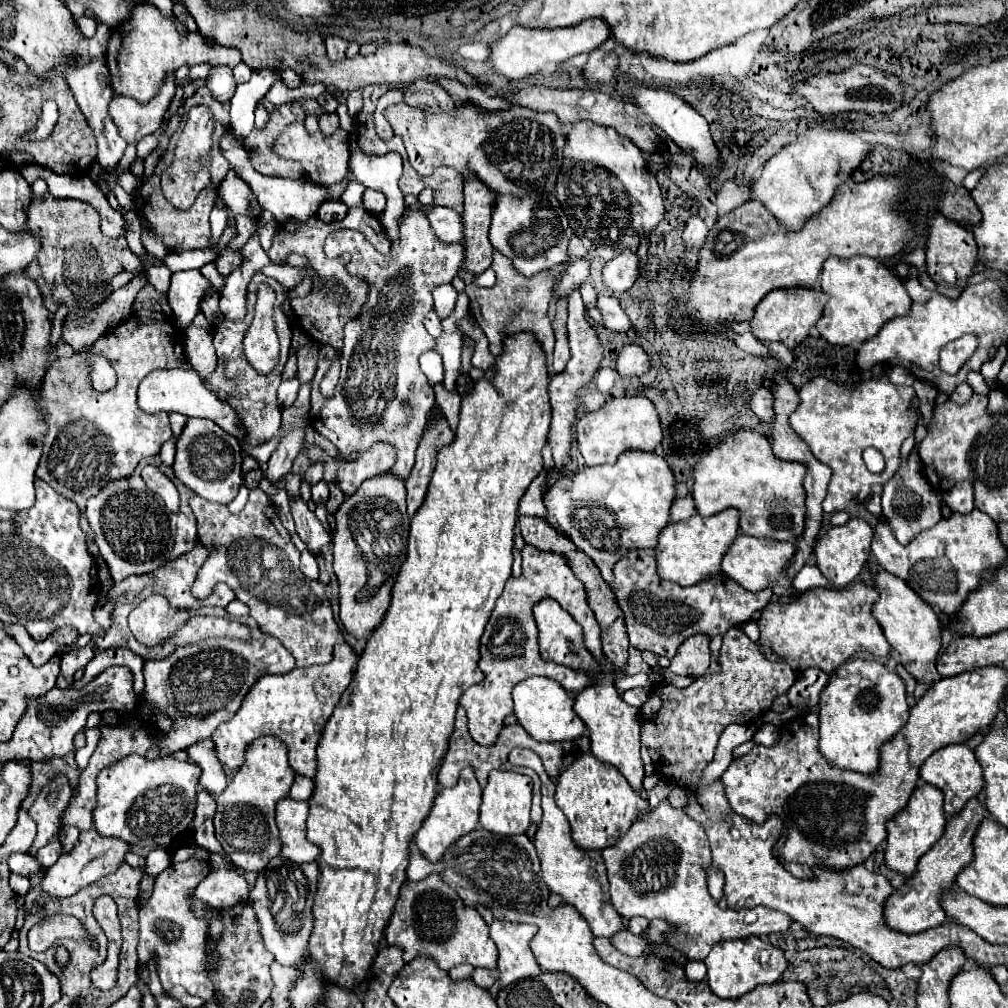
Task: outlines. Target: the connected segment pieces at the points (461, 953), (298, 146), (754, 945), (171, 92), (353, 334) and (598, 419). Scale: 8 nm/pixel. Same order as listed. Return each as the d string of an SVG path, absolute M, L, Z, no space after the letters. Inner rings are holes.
M429 874L425 880L403 884L395 914L385 930L385 942L403 950L403 960L411 962L417 956L433 956L443 970L451 970L457 964L471 964L483 968L497 966L497 946L489 936L489 926L475 908L463 904L463 900L441 882L439 874Z
M291 124L291 154L287 156L289 160L299 160L305 176L311 178L313 182L327 186L327 184L335 184L341 182L346 177L349 150L348 150L349 135L343 128L337 128L333 134L325 136L321 130L309 134L305 130L305 124Z
M757 936L743 938L743 940L727 940L719 946L711 948L711 954L705 958L707 966L707 984L719 998L739 998L747 994L751 988L759 984L773 984L781 978L783 970L787 968L787 960L783 950L773 946L771 942L763 942Z
M175 72L167 74L159 92L147 104L115 96L109 104L109 116L119 126L119 132L123 134L123 138L127 138L127 142L139 142L143 136L159 130L173 96L175 96Z
M405 212L399 230L401 236L387 256L367 256L367 250L359 250L359 240L353 240L353 234L337 230L329 236L331 244L335 244L335 256L351 254L351 262L347 264L349 272L367 278L371 294L363 308L373 310L363 310L355 322L345 326L345 342L339 352L328 344L320 345L319 366L312 380L309 417L313 428L329 438L341 456L361 456L375 442L395 446L397 462L391 472L401 482L407 482L415 466L415 448L423 434L427 414L435 404L433 388L417 362L419 354L431 350L435 344L435 338L423 328L421 318L433 308L431 290L439 284L451 282L457 274L463 262L463 246L445 244L435 238L427 214L423 212ZM399 350L401 356L395 358ZM336 358L341 363L339 380L333 398L325 398L319 386Z
M625 396L605 402L599 410L583 414L577 424L577 444L587 466L615 464L617 456L627 450L647 450L653 452L661 442L663 432L659 426L659 414L653 402L645 396Z

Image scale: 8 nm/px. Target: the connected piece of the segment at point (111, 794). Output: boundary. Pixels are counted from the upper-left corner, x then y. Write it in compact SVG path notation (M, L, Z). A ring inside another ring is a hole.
M137 754L107 766L97 776L97 804L93 808L95 830L107 838L119 838L129 846L169 848L193 822L199 774L199 766L191 762L175 758L147 760Z

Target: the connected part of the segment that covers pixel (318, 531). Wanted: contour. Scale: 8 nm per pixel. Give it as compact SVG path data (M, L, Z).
M301 496L289 498L289 504L291 504L291 514L293 514L293 520L295 520L297 534L309 546L309 552L319 550L323 544L327 544L331 540L325 526L317 520L317 516L309 510L307 502L303 502Z

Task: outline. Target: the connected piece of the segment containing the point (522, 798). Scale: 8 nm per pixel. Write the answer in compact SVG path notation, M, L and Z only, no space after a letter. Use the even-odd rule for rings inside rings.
M493 770L489 774L489 784L483 788L483 802L481 802L481 816L479 816L481 826L503 836L525 834L531 824L529 820L531 788L533 788L533 782L529 776L523 776L517 772Z

